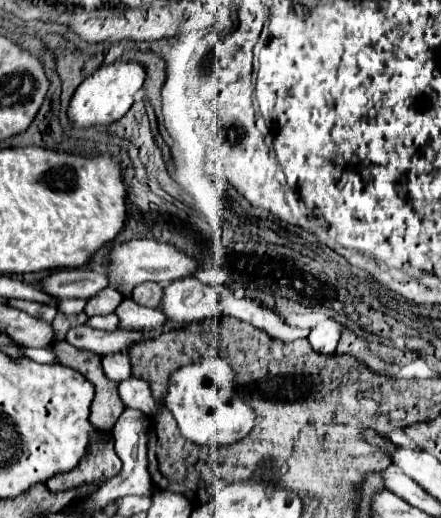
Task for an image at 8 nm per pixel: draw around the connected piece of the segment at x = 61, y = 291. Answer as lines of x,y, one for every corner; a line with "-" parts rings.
58,269
44,279
44,291
60,299
90,299
106,287
106,273
92,269

